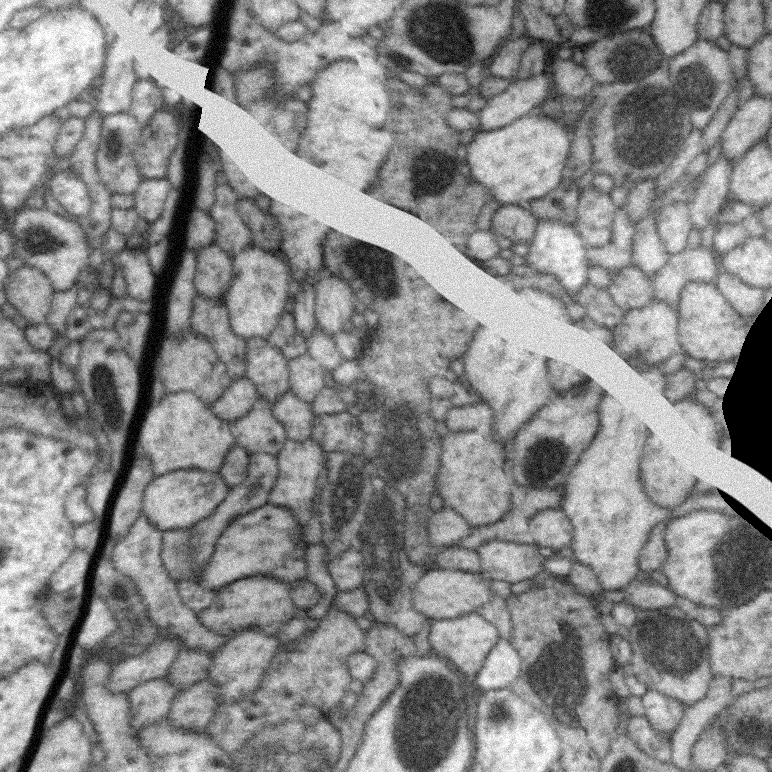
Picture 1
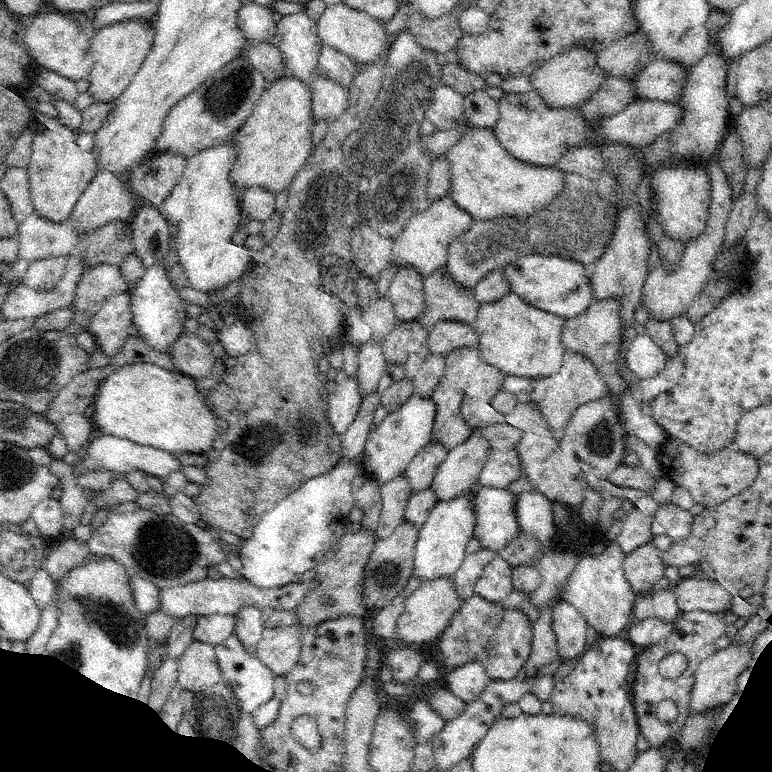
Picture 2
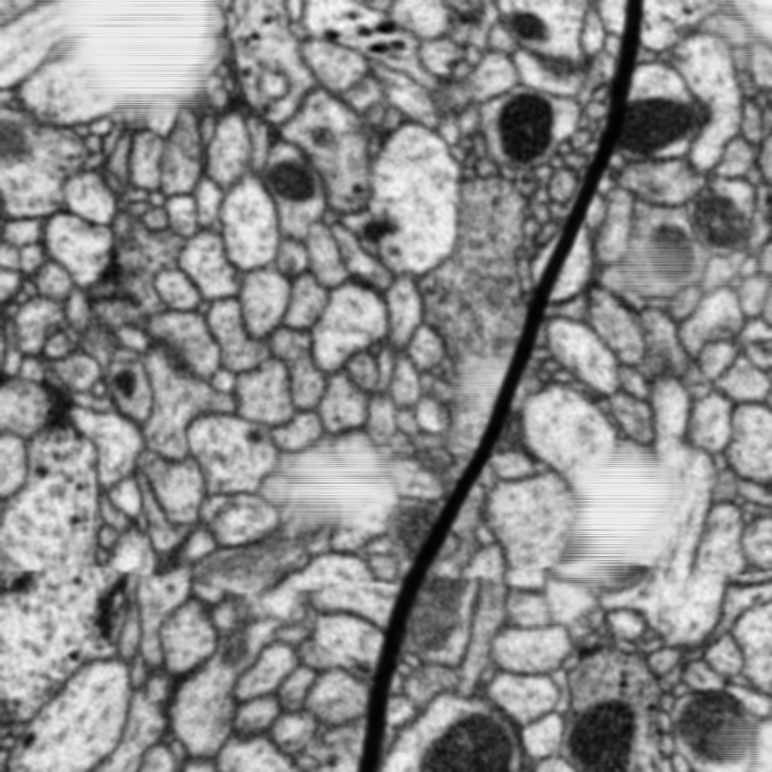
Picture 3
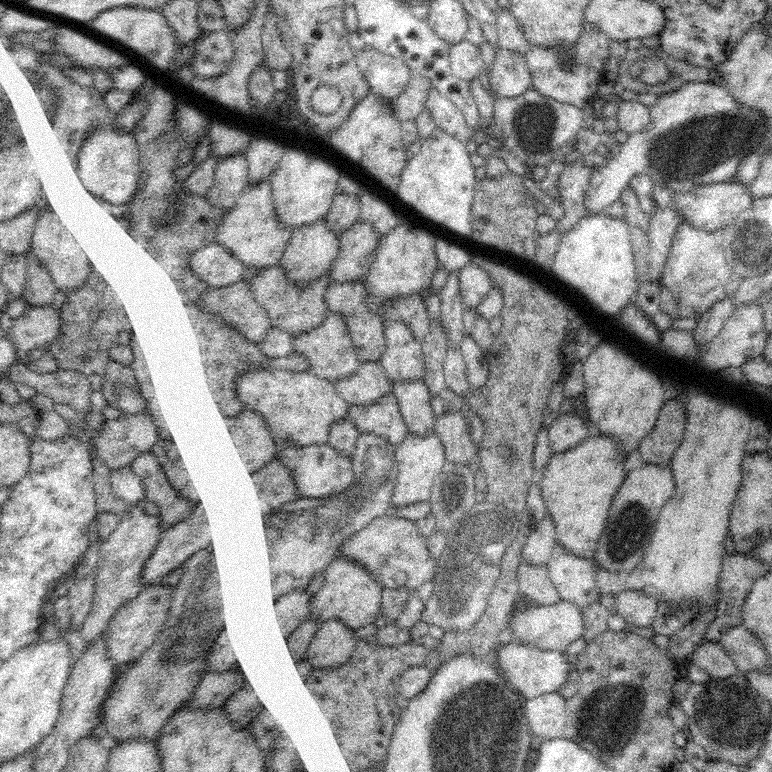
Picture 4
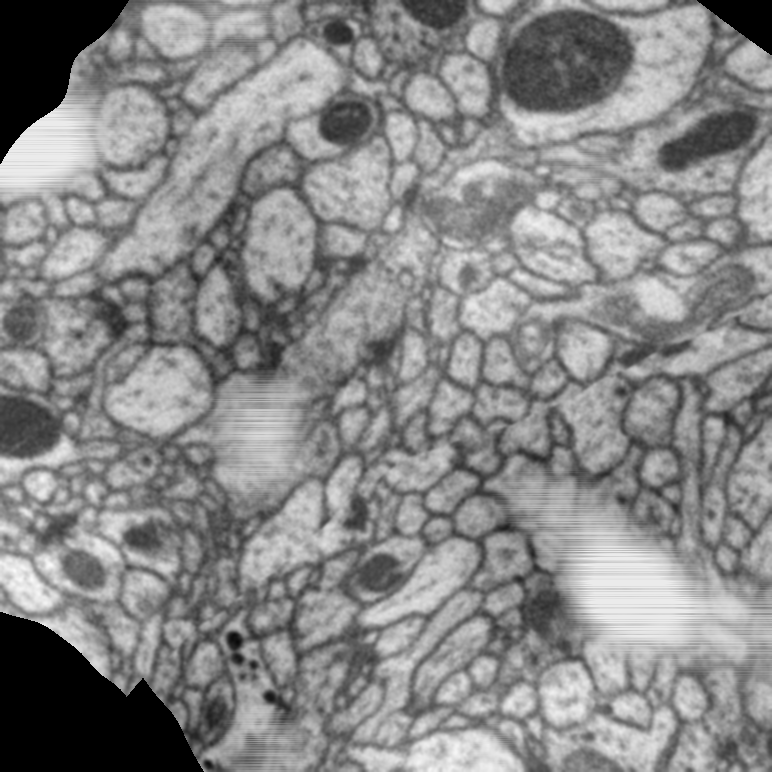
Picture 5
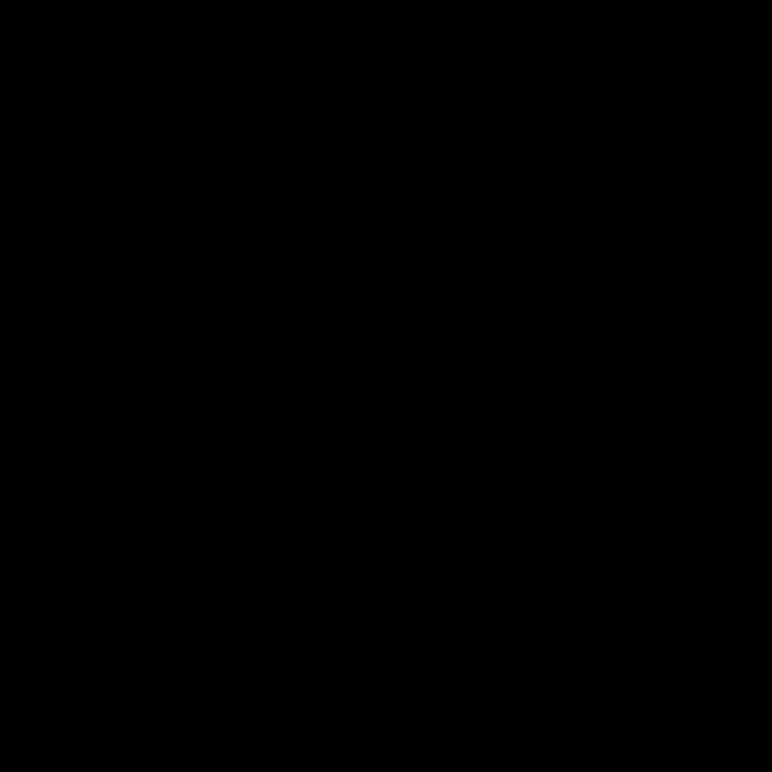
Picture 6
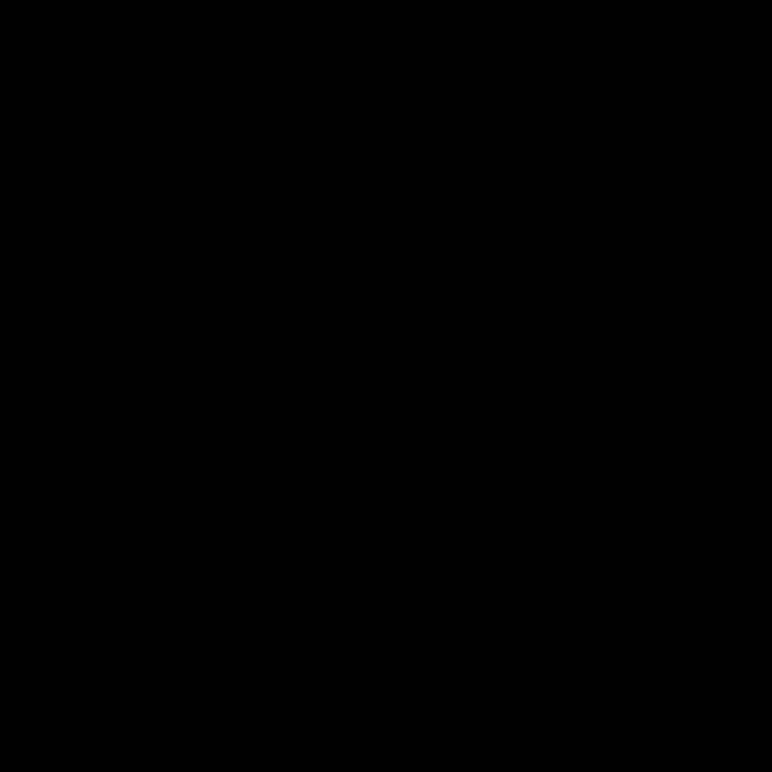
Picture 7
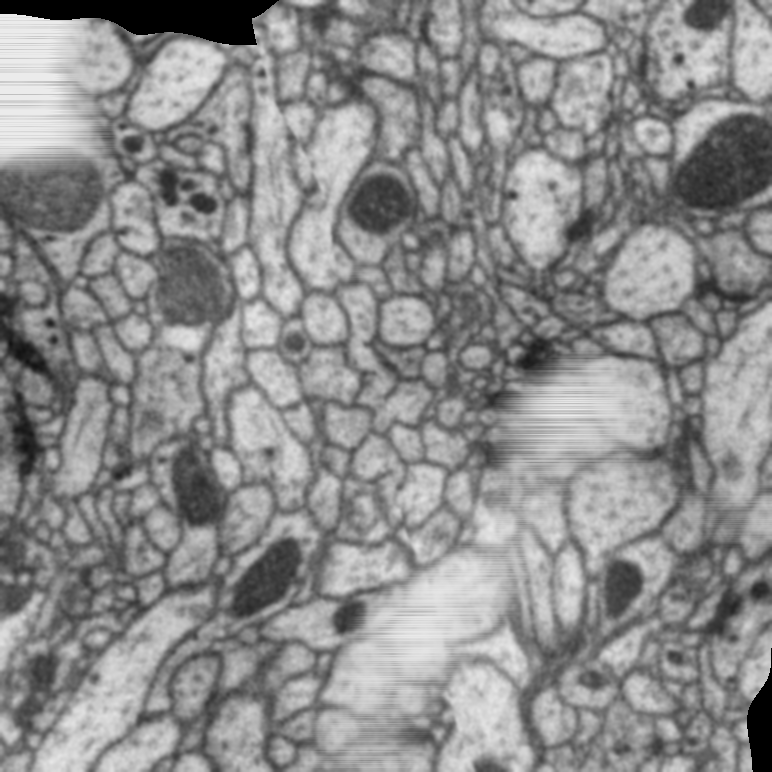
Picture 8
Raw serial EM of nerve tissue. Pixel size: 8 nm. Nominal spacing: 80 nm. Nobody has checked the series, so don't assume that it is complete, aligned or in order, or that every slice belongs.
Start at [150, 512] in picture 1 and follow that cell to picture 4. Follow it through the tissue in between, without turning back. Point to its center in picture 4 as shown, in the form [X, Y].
[321, 471]

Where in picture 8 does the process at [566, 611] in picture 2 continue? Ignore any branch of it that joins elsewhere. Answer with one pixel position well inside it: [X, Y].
[135, 221]

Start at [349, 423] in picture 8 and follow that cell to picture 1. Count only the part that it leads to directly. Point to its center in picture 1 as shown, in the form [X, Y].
[194, 363]

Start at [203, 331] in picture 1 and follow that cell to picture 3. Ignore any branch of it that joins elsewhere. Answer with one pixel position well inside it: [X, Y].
[307, 384]

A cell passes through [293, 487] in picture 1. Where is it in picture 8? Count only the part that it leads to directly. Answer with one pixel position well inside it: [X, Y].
[423, 491]

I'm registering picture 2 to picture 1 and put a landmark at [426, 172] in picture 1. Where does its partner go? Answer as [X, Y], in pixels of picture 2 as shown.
[265, 448]

